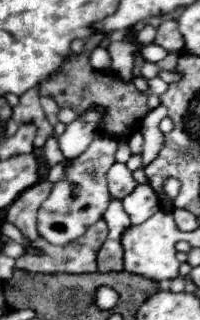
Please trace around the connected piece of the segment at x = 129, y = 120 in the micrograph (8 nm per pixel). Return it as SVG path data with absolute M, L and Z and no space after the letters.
M93 34L85 40L85 48L79 54L71 54L63 66L51 74L47 80L41 82L41 96L51 96L61 108L71 108L77 114L87 110L93 104L103 104L107 106L107 114L103 120L103 132L113 134L115 138L127 138L139 124L139 120L147 114L147 98L141 90L135 88L133 82L123 82L117 74L113 72L101 72L91 68L89 64L89 54L91 50L101 44L103 36Z

